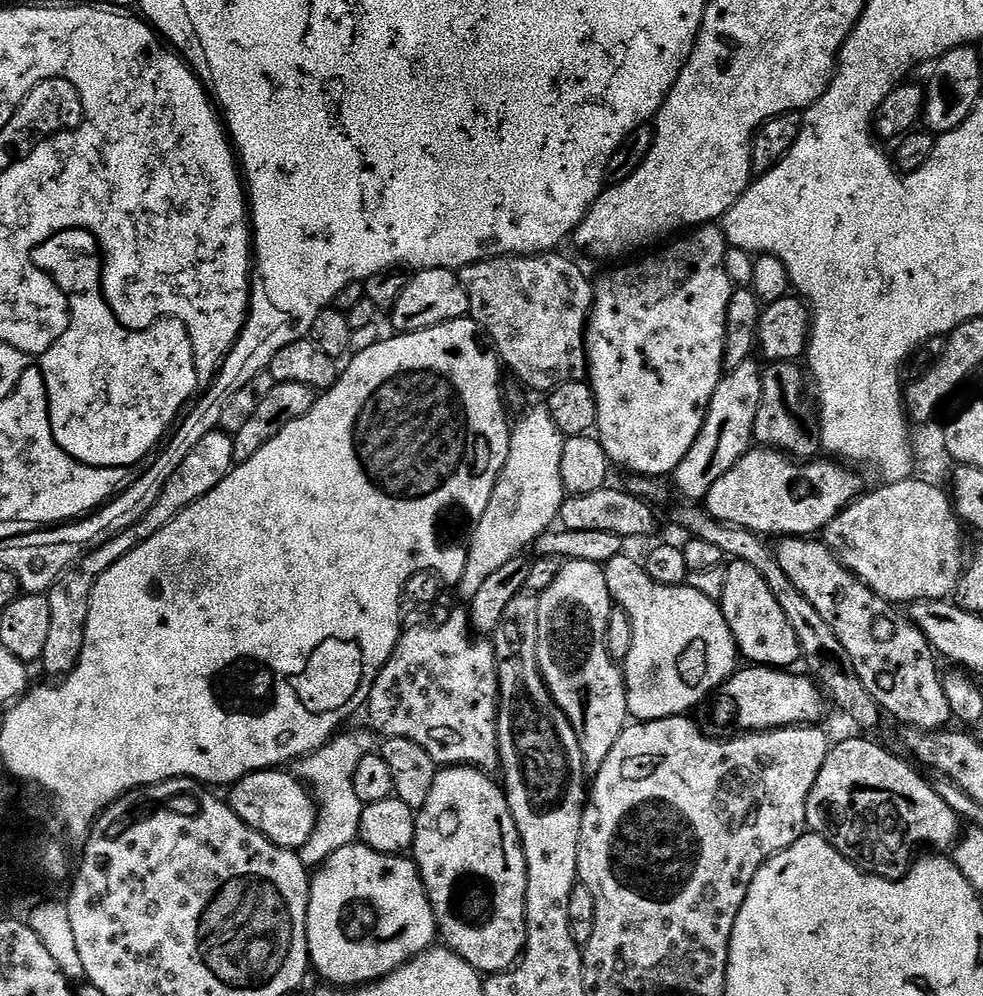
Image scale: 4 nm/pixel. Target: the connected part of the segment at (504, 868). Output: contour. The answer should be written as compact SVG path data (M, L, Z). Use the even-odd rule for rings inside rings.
M444 766L437 771L434 786L430 786L430 794L426 797L426 806L416 812L416 837L412 843L411 859L415 860L420 871L422 882L426 886L426 894L430 898L430 906L436 915L436 926L441 937L446 939L447 947L457 952L460 957L478 973L495 974L509 972L515 968L524 954L524 944L528 940L528 923L526 922L526 890L528 889L528 863L524 857L524 848L520 844L520 835L516 829L514 818L510 814L508 797L503 787L491 780L487 771L471 766Z

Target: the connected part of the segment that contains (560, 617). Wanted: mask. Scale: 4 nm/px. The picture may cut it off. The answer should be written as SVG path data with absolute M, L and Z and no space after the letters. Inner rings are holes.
M569 560L563 565L544 592L539 593L538 606L538 666L552 700L566 714L578 734L578 746L582 746L584 767L595 774L606 762L606 754L618 742L629 723L628 689L624 686L624 673L617 661L610 658L606 646L606 626L614 607L610 590L606 586L606 574L601 565L594 562Z

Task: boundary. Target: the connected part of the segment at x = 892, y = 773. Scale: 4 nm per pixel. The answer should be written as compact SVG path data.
M872 740L833 743L829 747L826 762L822 762L822 770L818 770L818 778L806 802L808 828L830 842L830 846L834 846L834 850L841 852L851 864L882 880L901 880L917 855L916 847L948 850L962 832L960 817L954 814L954 810L950 810L950 806L946 806L946 802L942 802L935 787L931 783L927 784L915 772L917 769L901 756L887 752L882 745L875 744Z

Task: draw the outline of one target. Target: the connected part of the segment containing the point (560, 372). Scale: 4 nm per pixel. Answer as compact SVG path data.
M553 250L539 256L493 256L458 272L466 290L468 316L494 345L503 367L541 394L571 380L583 380L588 371L584 331L592 313L594 284L562 253Z

